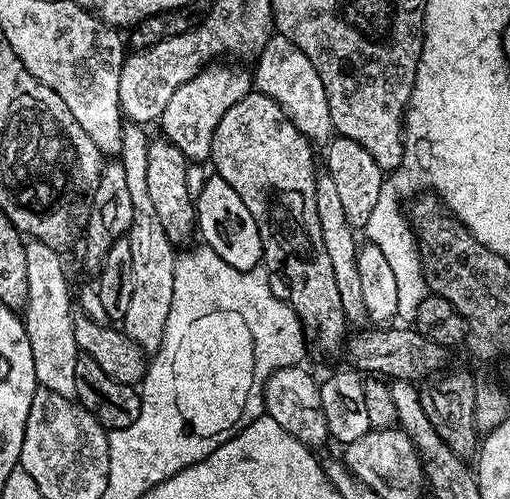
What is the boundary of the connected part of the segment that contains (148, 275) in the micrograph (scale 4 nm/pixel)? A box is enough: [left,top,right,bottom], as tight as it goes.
[120,121,176,356]

